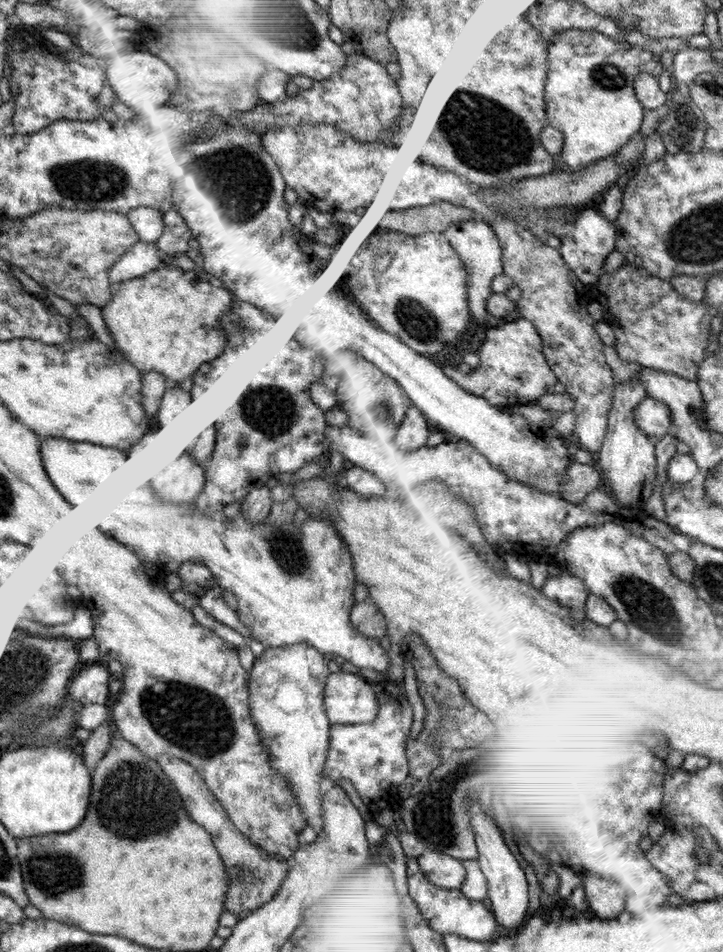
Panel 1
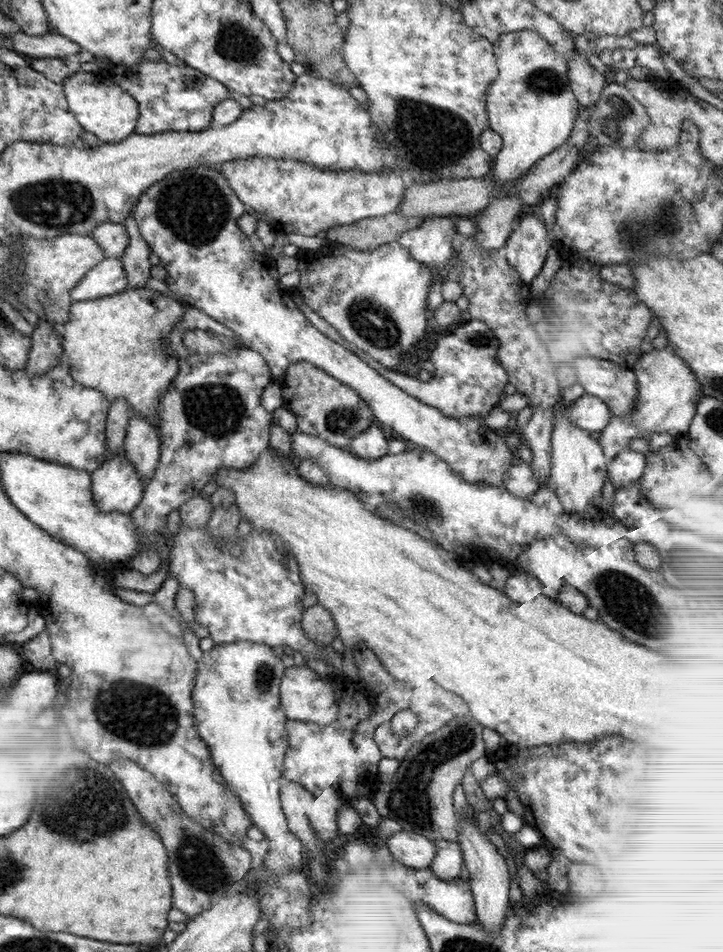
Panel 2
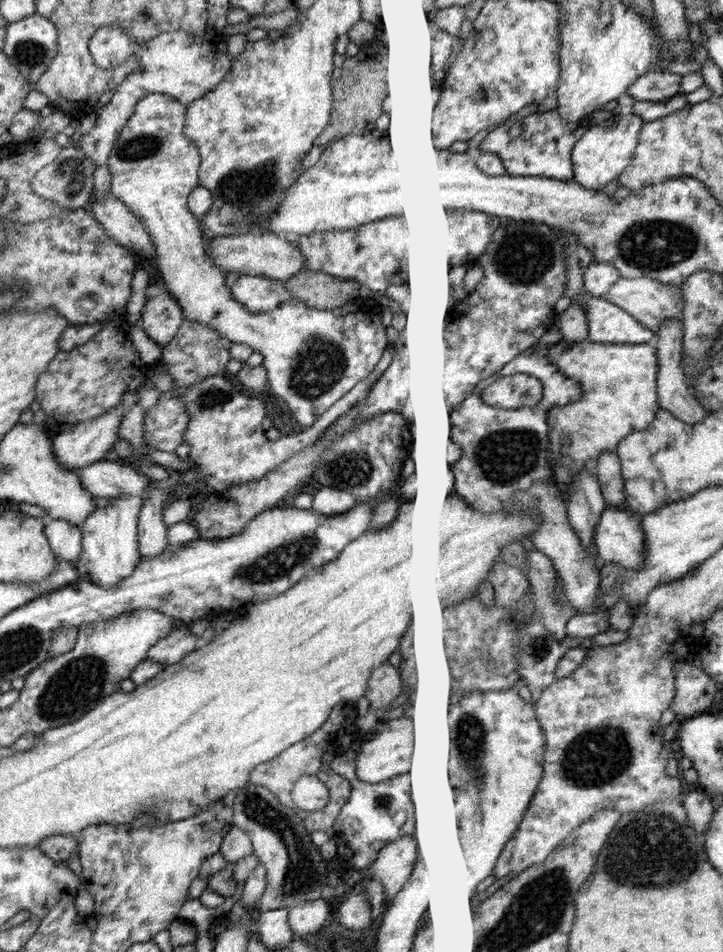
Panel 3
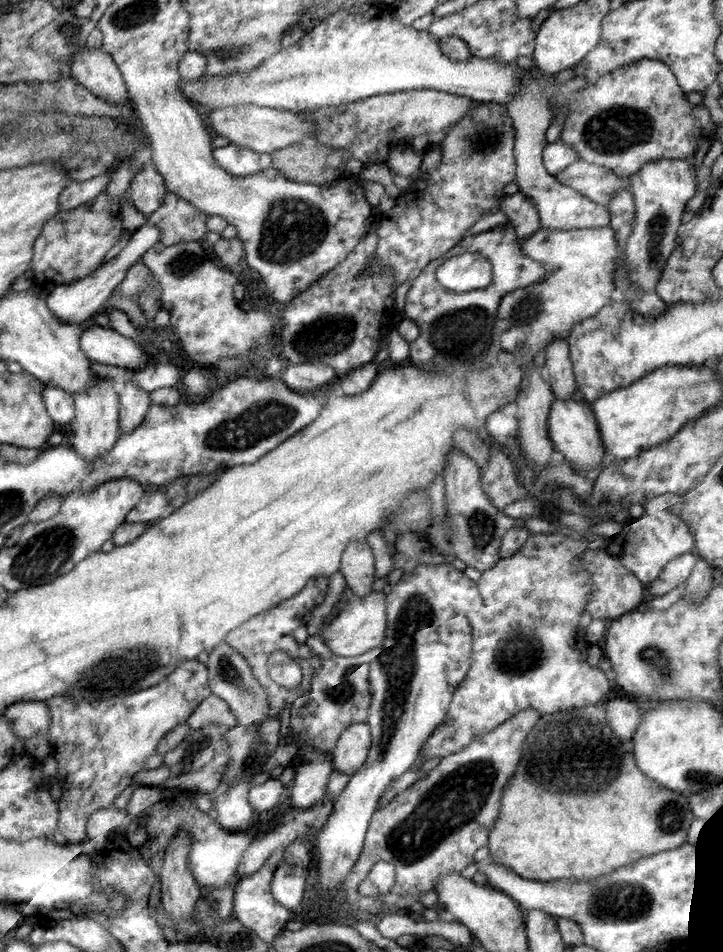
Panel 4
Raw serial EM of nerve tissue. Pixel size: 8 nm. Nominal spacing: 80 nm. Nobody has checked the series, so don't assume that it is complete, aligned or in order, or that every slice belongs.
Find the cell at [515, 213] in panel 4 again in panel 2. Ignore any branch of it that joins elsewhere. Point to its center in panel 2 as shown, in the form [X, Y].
[138, 267]

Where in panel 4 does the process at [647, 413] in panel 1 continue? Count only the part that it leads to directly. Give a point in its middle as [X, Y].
[102, 345]

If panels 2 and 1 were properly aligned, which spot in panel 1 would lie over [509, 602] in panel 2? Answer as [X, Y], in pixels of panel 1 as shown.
[547, 595]

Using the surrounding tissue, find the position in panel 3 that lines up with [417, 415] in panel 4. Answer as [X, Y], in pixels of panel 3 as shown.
[467, 537]

